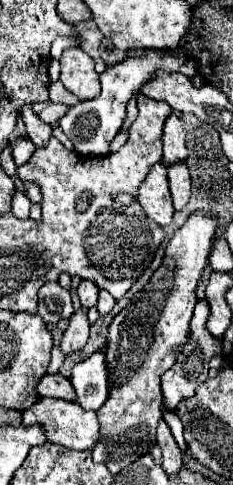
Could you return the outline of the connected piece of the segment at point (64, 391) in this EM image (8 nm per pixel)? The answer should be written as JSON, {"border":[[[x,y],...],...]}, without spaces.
{"border":[[[46,374],[38,384],[38,394],[68,400],[68,402],[76,400],[76,392],[74,392],[70,380],[60,374]]]}

